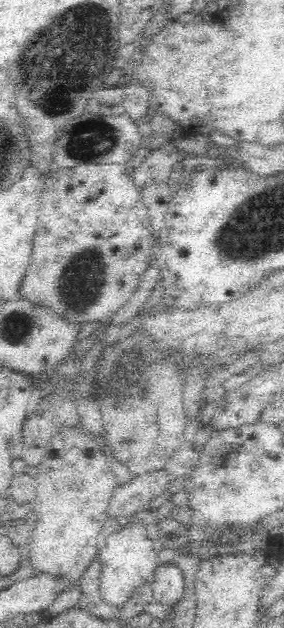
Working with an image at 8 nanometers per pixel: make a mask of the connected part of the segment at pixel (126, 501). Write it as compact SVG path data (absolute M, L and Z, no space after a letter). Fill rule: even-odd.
M164 470L134 477L129 483L115 488L108 517L114 523L118 517L129 518L146 507L147 503L167 490L171 478Z

